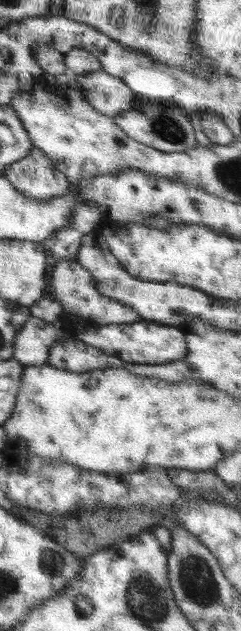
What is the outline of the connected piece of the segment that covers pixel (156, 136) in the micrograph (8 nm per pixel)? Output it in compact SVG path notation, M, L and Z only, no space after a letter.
M143 99L138 100L131 109L113 117L113 122L129 135L133 140L151 146L163 152L185 152L198 145L195 139L195 130L186 111L165 100Z

